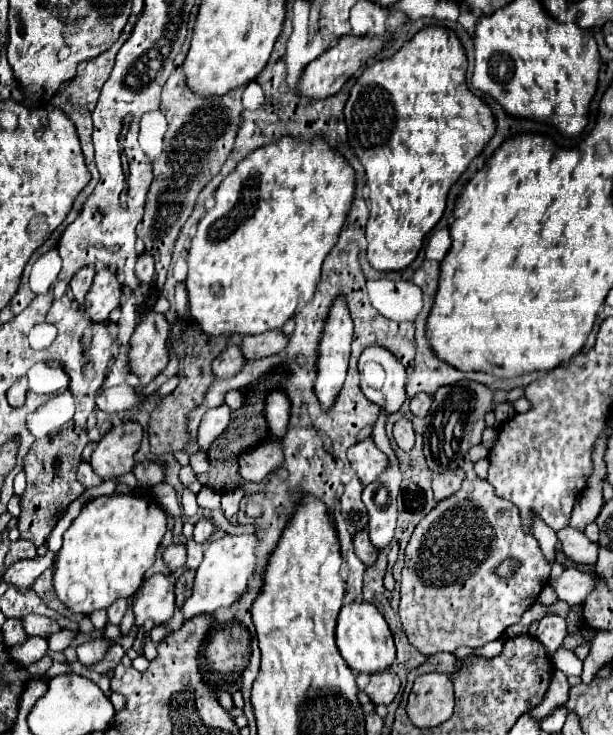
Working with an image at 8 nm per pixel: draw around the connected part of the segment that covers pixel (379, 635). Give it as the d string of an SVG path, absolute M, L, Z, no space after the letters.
M350 603L344 605L340 609L338 615L338 627L336 627L336 645L340 649L340 655L344 657L346 665L354 671L354 673L378 673L378 671L386 671L396 655L396 647L394 647L394 637L392 631L388 627L388 623L384 621L382 613L372 605L372 603Z

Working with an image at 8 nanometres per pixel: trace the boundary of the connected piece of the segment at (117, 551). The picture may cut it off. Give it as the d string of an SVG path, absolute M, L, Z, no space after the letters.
M114 493L88 501L66 529L64 545L56 555L54 589L58 599L82 615L106 609L118 597L128 599L152 567L164 533L166 513L148 493Z

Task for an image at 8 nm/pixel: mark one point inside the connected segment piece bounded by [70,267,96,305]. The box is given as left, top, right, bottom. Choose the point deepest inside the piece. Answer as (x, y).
(81, 282)

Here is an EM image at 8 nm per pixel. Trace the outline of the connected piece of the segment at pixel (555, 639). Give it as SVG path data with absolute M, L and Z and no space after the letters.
M546 613L540 619L536 639L548 649L548 655L554 655L554 651L560 647L562 639L566 637L566 621L554 613Z

